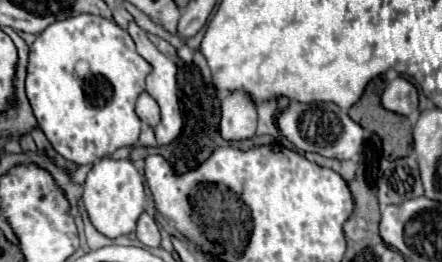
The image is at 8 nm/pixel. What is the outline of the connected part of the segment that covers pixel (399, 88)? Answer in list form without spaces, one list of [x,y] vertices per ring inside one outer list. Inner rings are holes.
[[[398,76],[386,86],[382,94],[382,106],[396,114],[408,116],[418,108],[418,92],[406,78]]]

